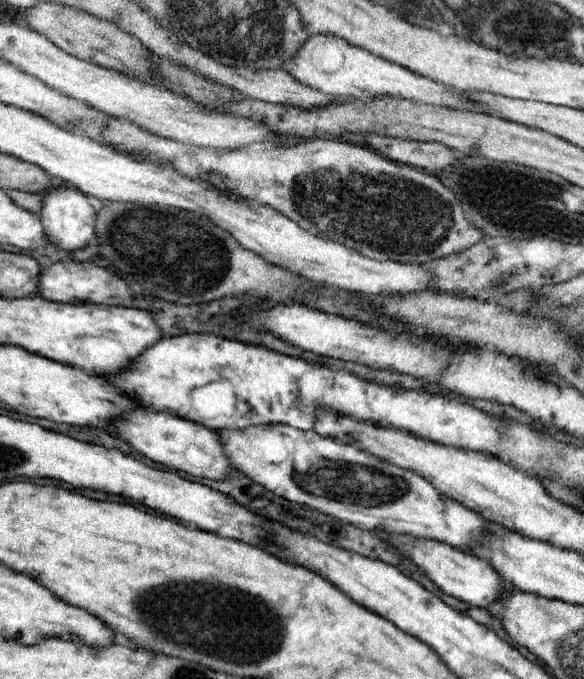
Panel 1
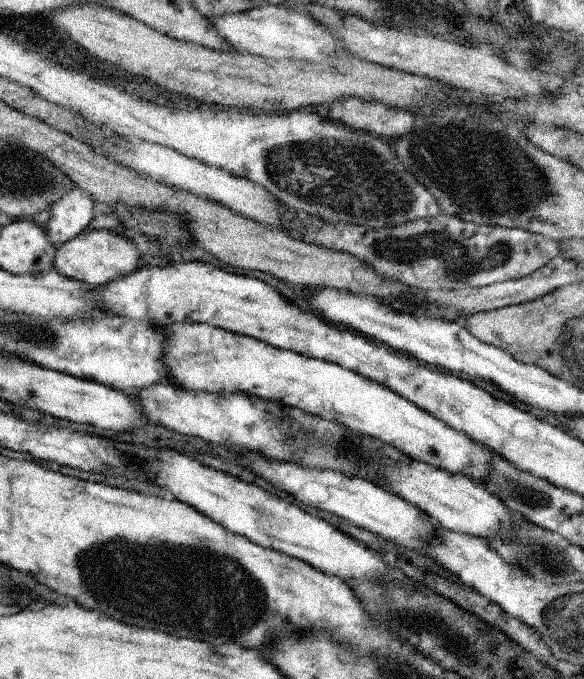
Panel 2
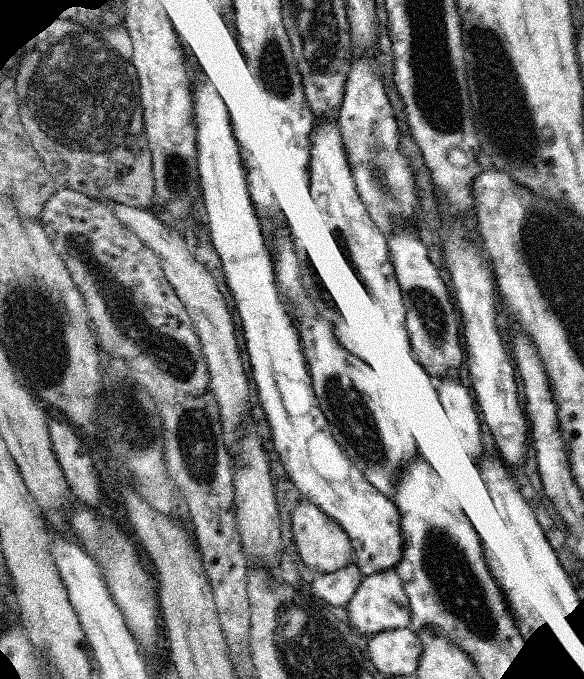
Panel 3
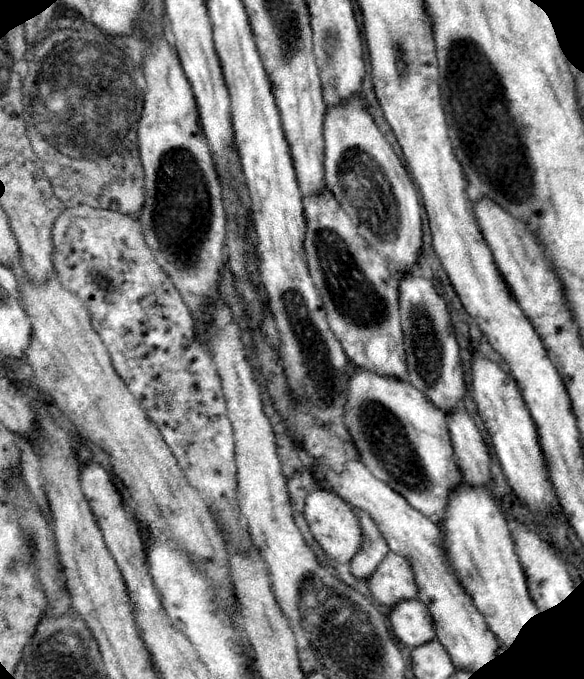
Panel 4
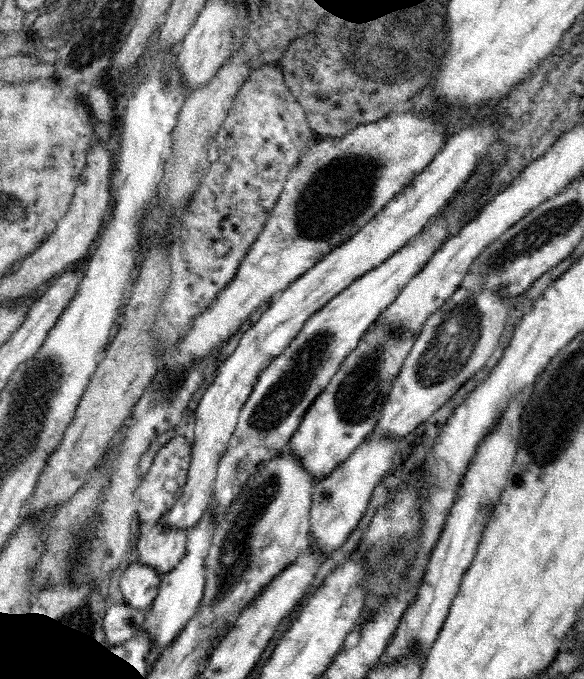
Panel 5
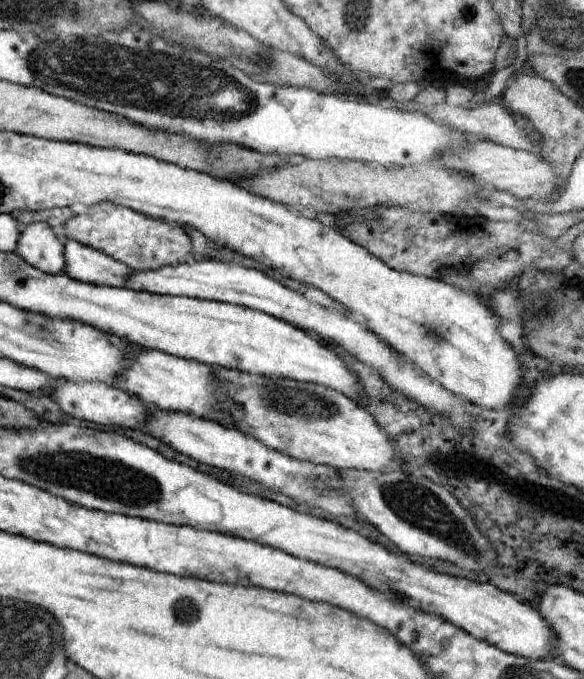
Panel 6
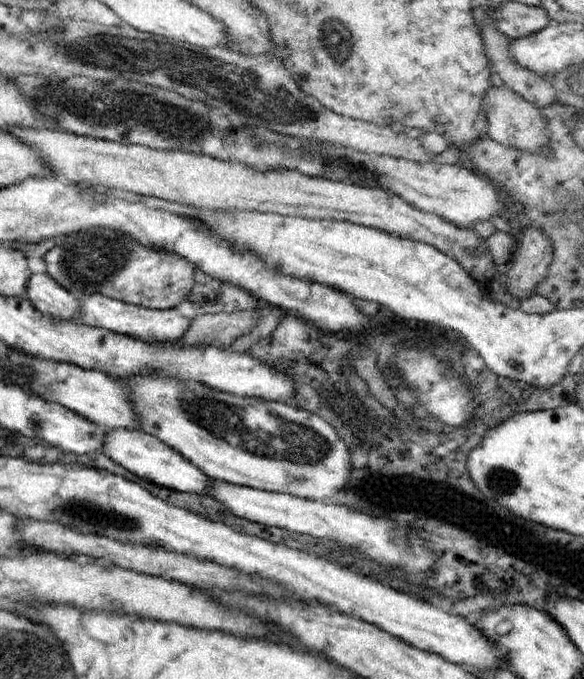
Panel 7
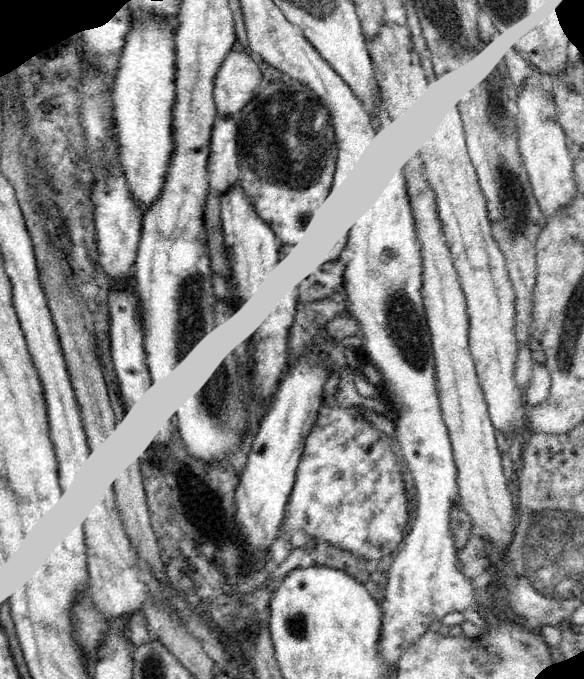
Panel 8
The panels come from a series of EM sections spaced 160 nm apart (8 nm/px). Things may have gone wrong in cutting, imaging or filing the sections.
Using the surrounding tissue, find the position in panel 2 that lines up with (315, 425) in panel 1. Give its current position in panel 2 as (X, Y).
(294, 392)

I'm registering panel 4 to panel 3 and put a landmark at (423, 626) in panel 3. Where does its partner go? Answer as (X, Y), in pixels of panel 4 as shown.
(449, 608)

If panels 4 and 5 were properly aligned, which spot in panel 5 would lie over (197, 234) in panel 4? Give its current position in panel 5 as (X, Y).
(341, 212)

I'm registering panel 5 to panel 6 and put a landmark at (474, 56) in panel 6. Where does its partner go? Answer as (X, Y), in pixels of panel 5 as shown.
(76, 105)

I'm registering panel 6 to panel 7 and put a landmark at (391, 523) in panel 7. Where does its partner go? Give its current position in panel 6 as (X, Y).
(401, 485)

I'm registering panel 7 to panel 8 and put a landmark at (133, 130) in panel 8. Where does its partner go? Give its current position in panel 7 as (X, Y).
(21, 381)

